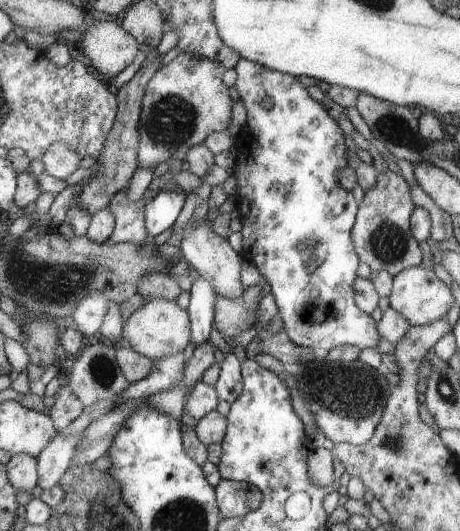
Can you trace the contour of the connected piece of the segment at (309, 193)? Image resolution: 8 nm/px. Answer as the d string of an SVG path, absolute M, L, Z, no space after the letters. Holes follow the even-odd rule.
M243 58L234 69L237 72L234 85L247 110L246 125L235 136L237 163L233 173L237 185L236 209L241 214L244 257L266 277L266 292L273 294L277 316L284 320L283 328L293 344L328 351L347 344L376 349L381 337L378 324L371 314L357 308L354 299L355 272L360 258L357 258L357 248L353 248L353 228L358 212L351 191L337 182L337 170L347 166L347 146L341 126L309 96L301 78L297 80L289 73L281 74L257 61ZM265 100L273 100L269 110L263 106ZM315 261L320 267L315 273L309 273L307 266Z

